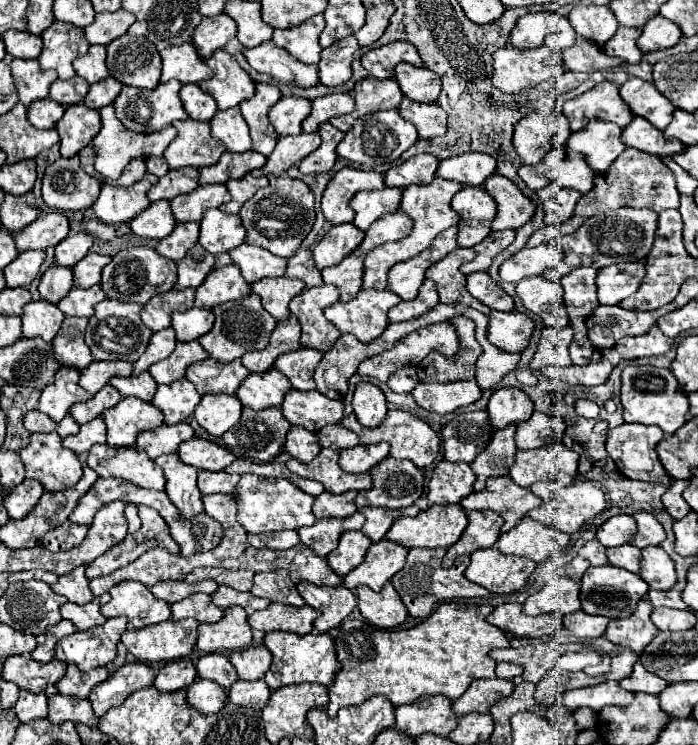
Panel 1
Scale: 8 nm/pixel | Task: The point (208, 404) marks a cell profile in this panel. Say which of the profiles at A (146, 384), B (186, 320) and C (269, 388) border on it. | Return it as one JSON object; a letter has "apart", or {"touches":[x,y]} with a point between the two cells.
{"A":"apart","B":"apart","C":{"touches":[239,399]}}

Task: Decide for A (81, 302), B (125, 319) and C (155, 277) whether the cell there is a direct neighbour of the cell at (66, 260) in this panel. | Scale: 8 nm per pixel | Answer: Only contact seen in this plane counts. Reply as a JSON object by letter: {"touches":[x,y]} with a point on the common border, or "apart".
{"A":"apart","B":"apart","C":"apart"}

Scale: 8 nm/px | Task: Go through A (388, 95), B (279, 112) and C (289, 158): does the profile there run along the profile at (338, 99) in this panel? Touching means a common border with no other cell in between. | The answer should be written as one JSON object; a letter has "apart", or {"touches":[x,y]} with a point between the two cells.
{"A":{"touches":[348,112]},"B":{"touches":[306,116]},"C":{"touches":[309,132]}}

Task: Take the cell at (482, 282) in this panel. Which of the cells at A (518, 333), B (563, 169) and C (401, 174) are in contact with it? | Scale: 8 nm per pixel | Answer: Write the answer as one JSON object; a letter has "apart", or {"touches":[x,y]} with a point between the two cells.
{"A":{"touches":[503,311]},"B":"apart","C":"apart"}

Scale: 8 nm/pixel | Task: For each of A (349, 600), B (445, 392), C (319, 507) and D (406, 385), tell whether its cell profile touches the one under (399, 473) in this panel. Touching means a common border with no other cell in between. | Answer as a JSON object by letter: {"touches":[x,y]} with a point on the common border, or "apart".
{"A":"apart","B":"apart","C":{"touches":[354,500]},"D":"apart"}

